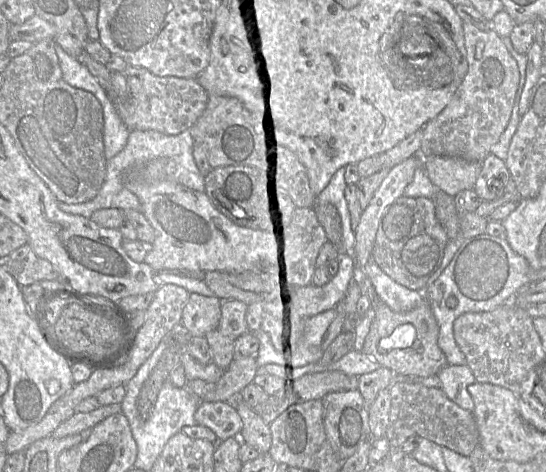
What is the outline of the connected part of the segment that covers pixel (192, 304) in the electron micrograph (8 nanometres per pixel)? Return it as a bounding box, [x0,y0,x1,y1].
[180,293,221,337]

